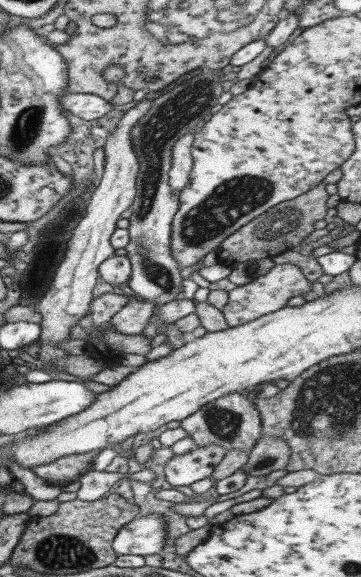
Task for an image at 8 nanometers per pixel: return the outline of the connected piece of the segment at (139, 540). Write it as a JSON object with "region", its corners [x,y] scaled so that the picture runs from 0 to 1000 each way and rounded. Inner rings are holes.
{"region":[[[443,889],[377,894],[332,912],[307,946],[321,962],[427,962],[460,938],[460,915]]]}

